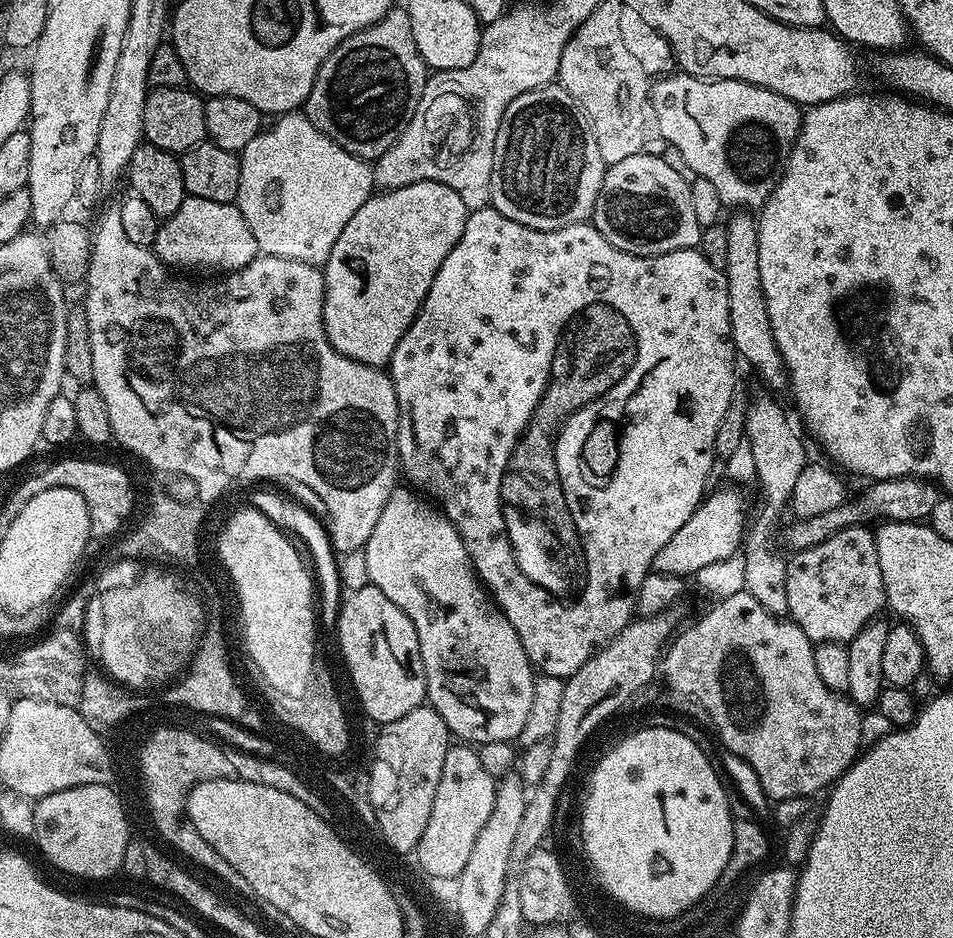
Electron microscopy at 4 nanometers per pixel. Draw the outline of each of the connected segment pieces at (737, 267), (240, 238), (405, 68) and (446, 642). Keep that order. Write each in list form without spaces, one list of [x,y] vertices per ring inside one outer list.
[[[736,210],[727,217],[726,230],[726,266],[723,274],[726,278],[726,290],[730,294],[730,334],[735,355],[740,356],[760,375],[760,380],[774,391],[788,388],[788,372],[784,368],[784,359],[774,342],[774,330],[770,330],[770,314],[766,314],[766,294],[762,294],[762,273],[758,271],[758,224],[747,211]]]
[[[185,195],[182,206],[178,206],[178,210],[174,210],[174,214],[161,223],[154,251],[163,264],[167,264],[173,269],[197,268],[200,272],[208,272],[204,274],[237,272],[242,270],[242,266],[246,266],[251,260],[256,259],[258,255],[254,234],[250,234],[250,226],[246,226],[246,218],[242,218],[235,203],[210,202],[207,198],[194,198],[189,195]]]
[[[393,6],[381,20],[346,38],[328,55],[302,108],[308,120],[338,146],[360,160],[375,162],[410,126],[429,75],[410,30],[407,7]]]
[[[398,486],[382,506],[382,514],[378,517],[378,526],[374,526],[374,534],[370,534],[368,545],[363,548],[366,558],[366,570],[368,571],[368,583],[373,584],[398,610],[402,610],[414,622],[414,630],[418,634],[418,650],[422,650],[422,666],[424,667],[424,677],[426,678],[427,703],[446,722],[449,733],[453,737],[464,742],[471,742],[479,746],[486,742],[512,742],[519,737],[522,726],[526,726],[526,718],[530,718],[530,702],[534,698],[534,682],[536,676],[532,664],[528,660],[526,650],[522,650],[522,642],[518,642],[518,634],[514,634],[514,626],[506,618],[506,614],[495,600],[488,594],[487,588],[480,582],[479,576],[472,568],[472,559],[468,557],[466,546],[458,534],[458,530],[449,522],[448,517],[440,511],[435,503],[429,502],[419,491],[408,486]]]

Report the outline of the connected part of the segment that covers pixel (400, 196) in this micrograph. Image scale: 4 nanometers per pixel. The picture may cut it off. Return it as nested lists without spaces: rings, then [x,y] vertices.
[[[427,180],[410,186],[377,191],[346,222],[330,258],[322,265],[324,274],[324,329],[328,340],[346,358],[354,358],[375,368],[391,365],[392,355],[402,342],[406,330],[424,305],[430,282],[438,274],[438,266],[446,262],[446,254],[462,238],[470,209],[460,195],[442,182]]]

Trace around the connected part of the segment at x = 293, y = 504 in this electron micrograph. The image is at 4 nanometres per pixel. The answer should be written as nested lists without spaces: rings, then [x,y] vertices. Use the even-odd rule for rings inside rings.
[[[258,490],[251,496],[248,502],[251,507],[263,513],[273,525],[280,529],[280,531],[290,533],[293,537],[298,536],[306,544],[307,550],[311,553],[308,553],[308,556],[318,587],[319,621],[323,627],[324,625],[328,627],[328,630],[335,629],[336,621],[339,619],[339,611],[344,591],[340,582],[338,556],[335,549],[332,547],[327,527],[321,520],[321,517],[319,520],[319,518],[314,516],[304,505],[280,492]]]

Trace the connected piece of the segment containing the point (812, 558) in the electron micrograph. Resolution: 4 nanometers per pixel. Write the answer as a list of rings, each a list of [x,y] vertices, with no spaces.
[[[868,526],[847,528],[826,542],[818,542],[818,546],[810,546],[806,550],[795,553],[787,561],[786,598],[788,613],[792,621],[810,638],[813,645],[842,644],[847,645],[865,628],[871,620],[885,611],[884,583],[882,582],[882,566],[878,566],[878,550],[873,529]]]

